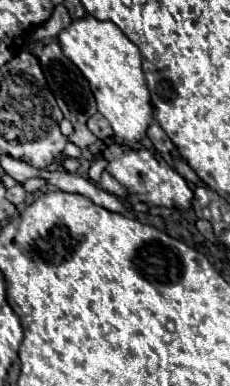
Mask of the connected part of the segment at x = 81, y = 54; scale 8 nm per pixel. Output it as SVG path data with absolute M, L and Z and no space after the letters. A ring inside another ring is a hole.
M93 16L73 20L73 24L59 34L59 44L63 48L63 54L87 78L97 102L97 110L109 120L115 138L127 144L141 142L155 118L141 68L139 48L113 22L101 22Z

